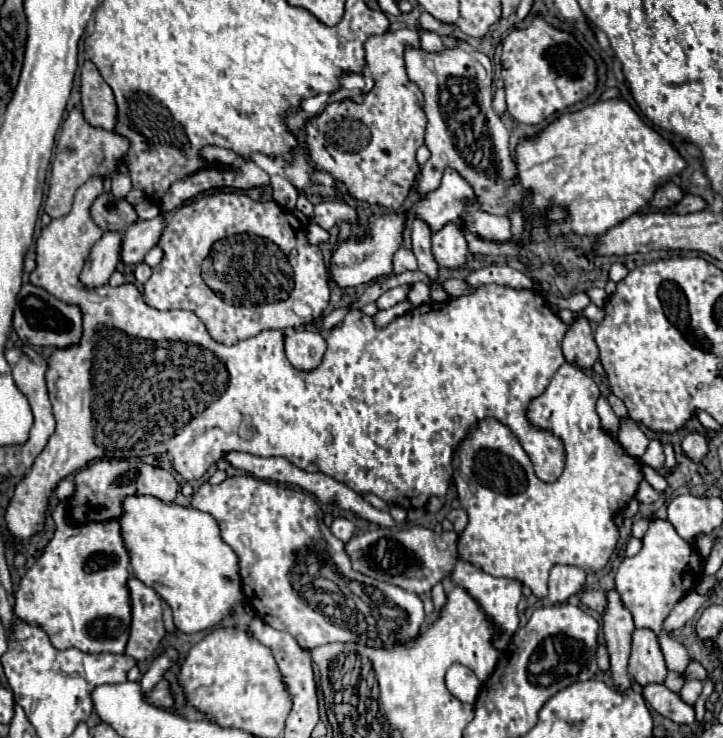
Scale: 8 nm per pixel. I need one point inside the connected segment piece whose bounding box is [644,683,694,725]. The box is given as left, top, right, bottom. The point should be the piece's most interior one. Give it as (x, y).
(667, 703)

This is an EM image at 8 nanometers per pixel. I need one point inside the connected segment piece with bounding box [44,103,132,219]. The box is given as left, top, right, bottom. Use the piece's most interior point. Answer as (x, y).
(82, 151)

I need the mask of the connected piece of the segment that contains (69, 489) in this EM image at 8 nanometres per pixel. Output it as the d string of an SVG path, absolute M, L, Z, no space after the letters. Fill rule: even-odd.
M72 477L62 479L62 481L58 483L58 487L54 489L54 497L58 497L60 501L68 499L72 493L74 493L74 483L72 483Z

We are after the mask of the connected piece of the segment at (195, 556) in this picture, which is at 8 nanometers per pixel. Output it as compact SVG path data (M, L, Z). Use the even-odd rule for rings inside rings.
M134 495L124 501L124 513L118 521L136 579L152 587L172 607L178 631L206 631L230 617L236 605L244 605L238 555L222 541L212 515L192 507L168 505L150 495Z

